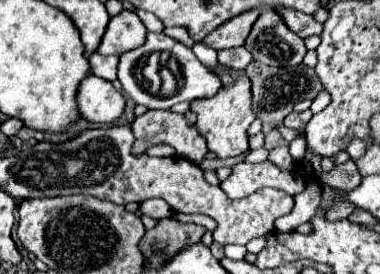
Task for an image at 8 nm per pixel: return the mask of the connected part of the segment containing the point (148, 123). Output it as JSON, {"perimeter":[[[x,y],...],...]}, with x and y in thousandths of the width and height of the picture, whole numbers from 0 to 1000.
{"perimeter":[[[392,401],[355,431],[345,474],[355,489],[355,569],[382,562],[408,526],[445,526],[466,547],[466,569],[524,599],[550,555],[545,518],[518,489],[513,453],[497,453],[482,416],[461,416],[450,401]]]}

